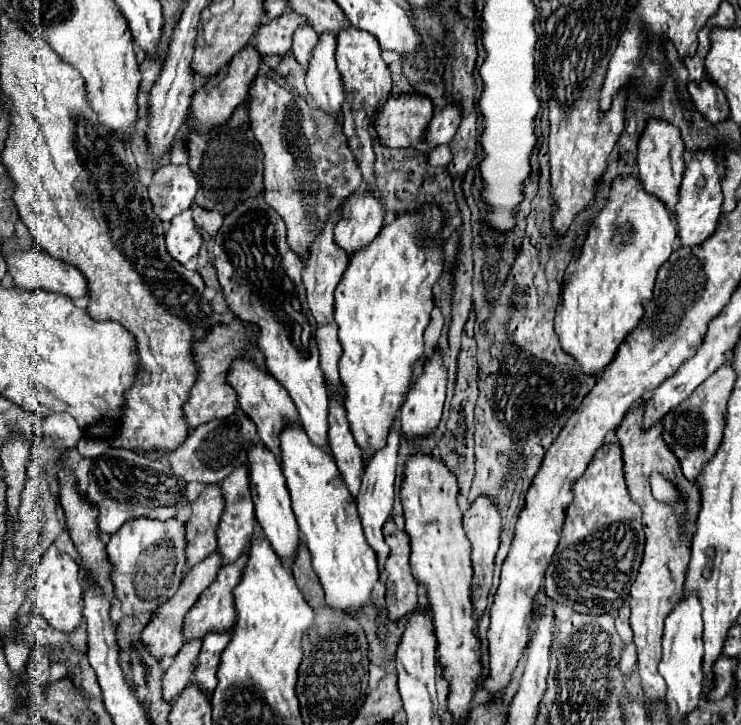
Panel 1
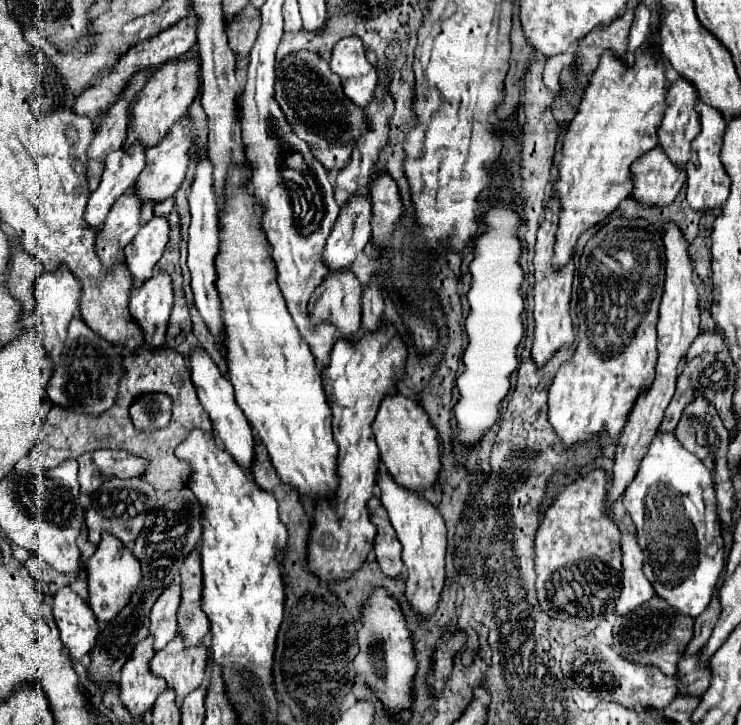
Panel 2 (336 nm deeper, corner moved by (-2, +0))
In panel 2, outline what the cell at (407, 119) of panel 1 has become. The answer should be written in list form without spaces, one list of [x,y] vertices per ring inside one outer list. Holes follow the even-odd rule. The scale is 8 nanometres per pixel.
[[[313,51],[291,53],[277,65],[275,101],[279,101],[295,135],[309,145],[311,153],[315,153],[317,161],[323,163],[327,171],[343,169],[351,159],[355,139],[367,131],[363,109],[347,99],[329,63]]]

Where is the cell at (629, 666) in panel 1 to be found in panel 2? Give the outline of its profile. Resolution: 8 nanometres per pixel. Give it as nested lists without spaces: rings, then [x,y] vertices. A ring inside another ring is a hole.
[[[655,431],[633,483],[623,493],[623,503],[637,533],[623,519],[617,519],[623,553],[623,589],[617,599],[617,613],[631,613],[635,607],[649,601],[653,593],[663,597],[679,613],[691,617],[703,613],[723,571],[723,537],[715,509],[711,469],[683,449],[673,433]]]

